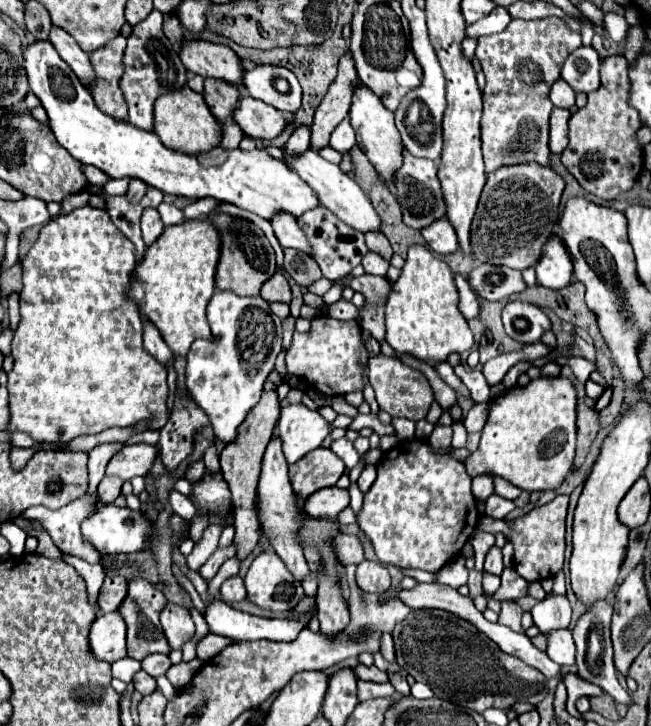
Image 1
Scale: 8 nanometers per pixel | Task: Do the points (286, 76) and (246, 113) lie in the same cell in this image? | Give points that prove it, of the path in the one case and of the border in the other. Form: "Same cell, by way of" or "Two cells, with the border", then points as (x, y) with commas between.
Two cells, with the border (245, 93), (250, 94), (252, 97), (254, 97), (254, 99), (263, 101), (265, 104), (271, 105), (273, 108), (279, 109), (281, 112), (293, 114)

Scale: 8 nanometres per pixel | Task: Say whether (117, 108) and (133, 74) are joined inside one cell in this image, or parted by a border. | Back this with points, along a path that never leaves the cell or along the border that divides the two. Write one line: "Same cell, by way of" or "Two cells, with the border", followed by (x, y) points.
Two cells, with the border (127, 38), (127, 47), (123, 56), (125, 69), (120, 81), (121, 92), (123, 92), (126, 103), (128, 104), (127, 121)

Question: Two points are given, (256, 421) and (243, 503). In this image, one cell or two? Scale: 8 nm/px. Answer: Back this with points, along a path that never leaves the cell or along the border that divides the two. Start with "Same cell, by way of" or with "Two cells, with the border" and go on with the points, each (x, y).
Same cell, by way of (249, 462)

